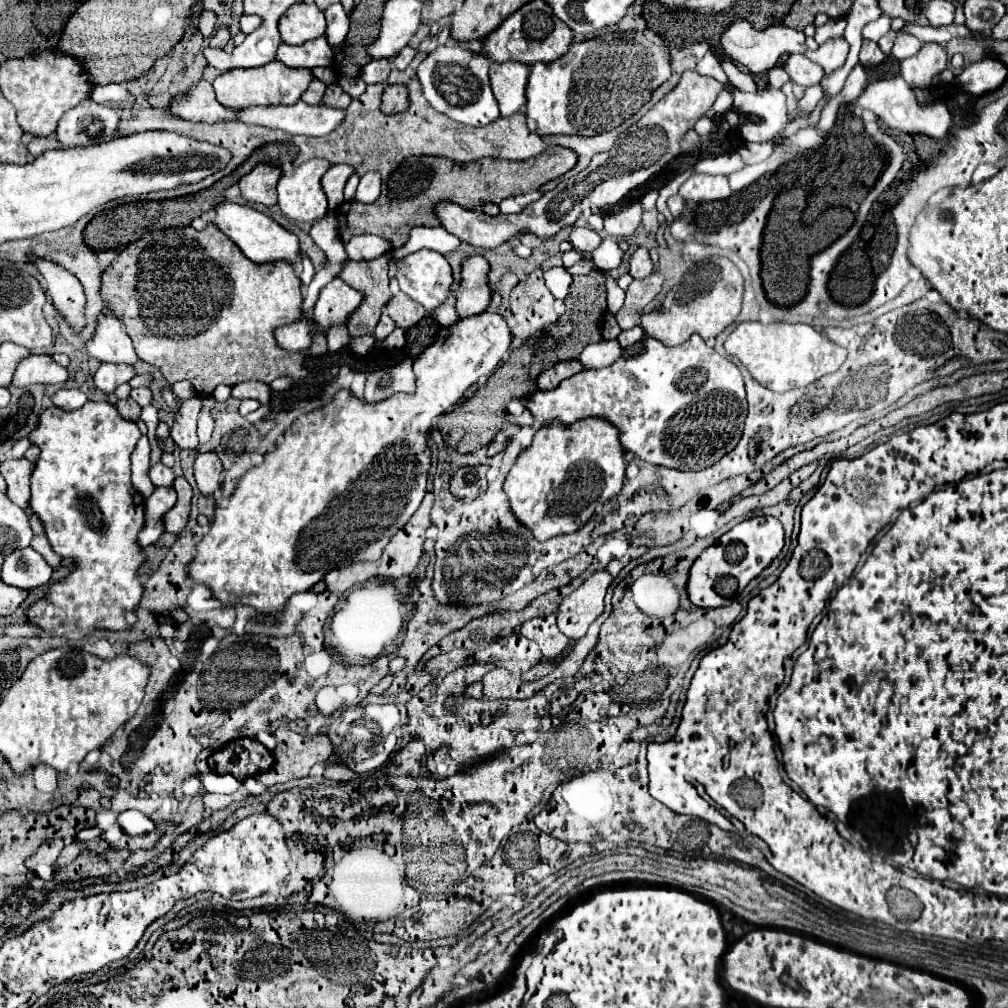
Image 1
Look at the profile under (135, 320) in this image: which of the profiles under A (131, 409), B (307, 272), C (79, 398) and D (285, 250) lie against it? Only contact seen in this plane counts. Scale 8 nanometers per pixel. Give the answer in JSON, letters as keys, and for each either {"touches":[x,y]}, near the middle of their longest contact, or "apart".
{"A":"apart","B":{"touches":[299,279]},"C":"apart","D":{"touches":[243,252]}}

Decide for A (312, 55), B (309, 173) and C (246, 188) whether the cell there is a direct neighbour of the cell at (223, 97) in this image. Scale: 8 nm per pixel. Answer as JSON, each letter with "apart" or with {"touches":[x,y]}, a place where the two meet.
{"A":{"touches":[291,67]},"B":"apart","C":"apart"}

